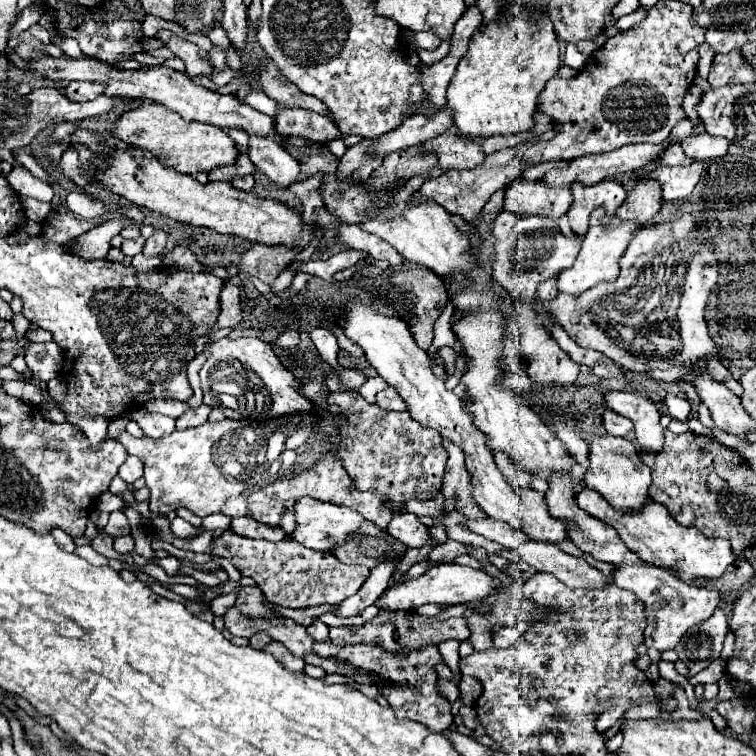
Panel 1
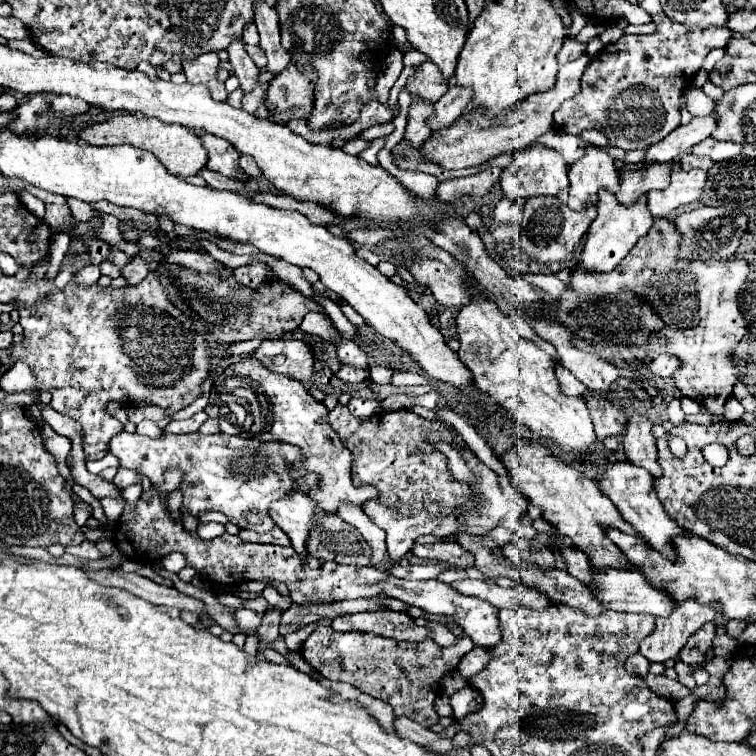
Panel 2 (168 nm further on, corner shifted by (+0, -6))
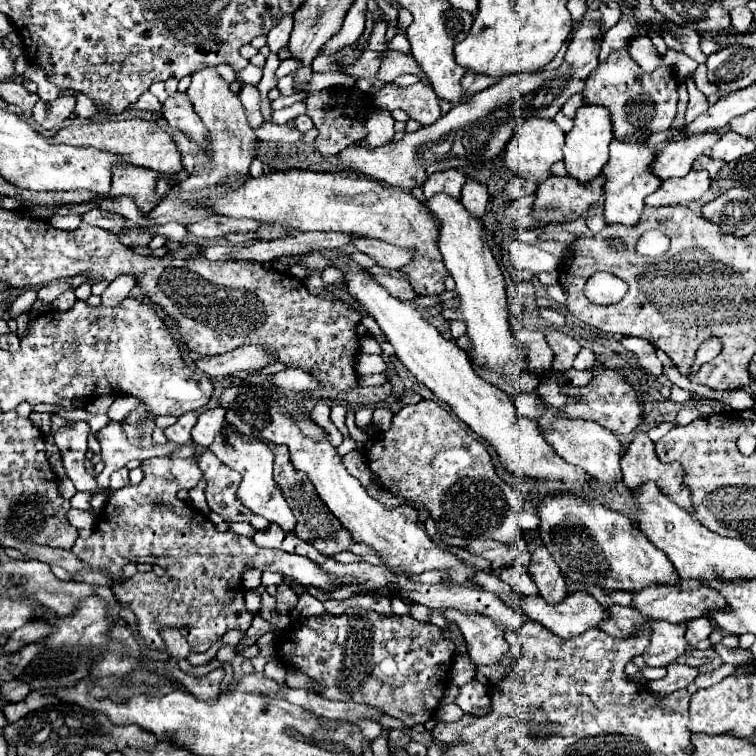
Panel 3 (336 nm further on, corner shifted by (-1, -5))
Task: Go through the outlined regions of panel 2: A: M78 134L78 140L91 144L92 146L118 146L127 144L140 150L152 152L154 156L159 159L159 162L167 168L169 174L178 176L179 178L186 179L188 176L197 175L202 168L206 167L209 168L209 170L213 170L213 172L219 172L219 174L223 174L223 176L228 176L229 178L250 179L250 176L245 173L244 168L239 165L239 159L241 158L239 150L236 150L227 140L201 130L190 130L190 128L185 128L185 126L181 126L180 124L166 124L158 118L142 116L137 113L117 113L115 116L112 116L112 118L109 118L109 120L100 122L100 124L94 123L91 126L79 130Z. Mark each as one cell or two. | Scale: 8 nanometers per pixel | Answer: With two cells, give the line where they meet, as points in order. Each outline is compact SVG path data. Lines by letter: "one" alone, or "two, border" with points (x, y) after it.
A: two, border (193, 131), (198, 135), (206, 149), (206, 166)

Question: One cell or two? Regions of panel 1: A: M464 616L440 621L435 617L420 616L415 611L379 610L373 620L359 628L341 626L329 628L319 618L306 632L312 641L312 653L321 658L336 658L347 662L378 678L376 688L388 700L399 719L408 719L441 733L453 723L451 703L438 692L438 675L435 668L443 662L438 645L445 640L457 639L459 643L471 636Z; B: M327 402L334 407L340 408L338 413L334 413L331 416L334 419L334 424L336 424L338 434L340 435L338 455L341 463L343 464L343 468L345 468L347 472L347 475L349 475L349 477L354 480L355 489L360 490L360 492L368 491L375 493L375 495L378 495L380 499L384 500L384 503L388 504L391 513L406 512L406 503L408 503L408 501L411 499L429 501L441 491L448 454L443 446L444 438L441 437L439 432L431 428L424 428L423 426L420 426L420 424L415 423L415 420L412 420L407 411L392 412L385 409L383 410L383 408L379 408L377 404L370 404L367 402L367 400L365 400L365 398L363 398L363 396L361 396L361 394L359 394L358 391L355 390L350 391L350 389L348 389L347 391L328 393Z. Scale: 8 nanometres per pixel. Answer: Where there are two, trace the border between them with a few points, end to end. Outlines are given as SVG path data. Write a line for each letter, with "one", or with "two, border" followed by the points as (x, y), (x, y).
A: two, border (330, 628), (330, 640), (339, 644), (377, 643), (389, 650), (437, 645)
B: one

